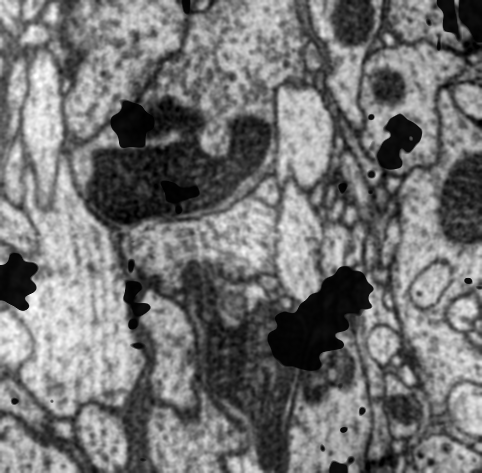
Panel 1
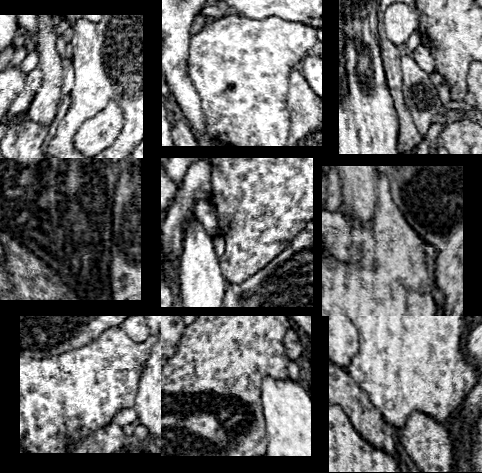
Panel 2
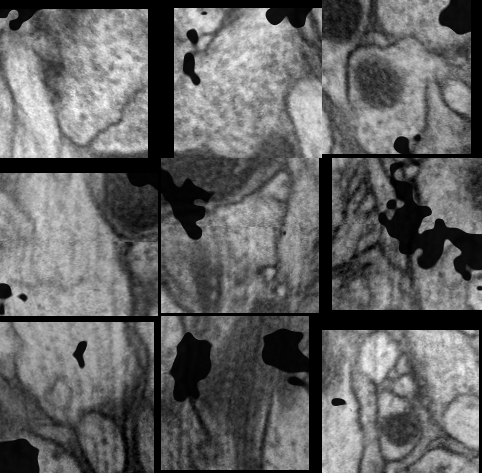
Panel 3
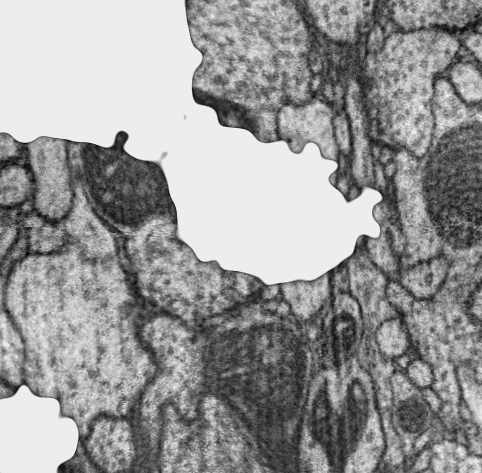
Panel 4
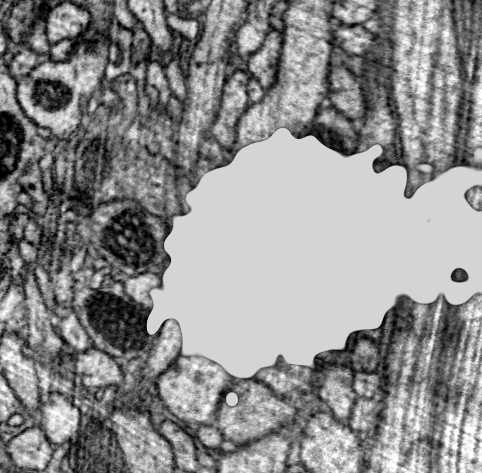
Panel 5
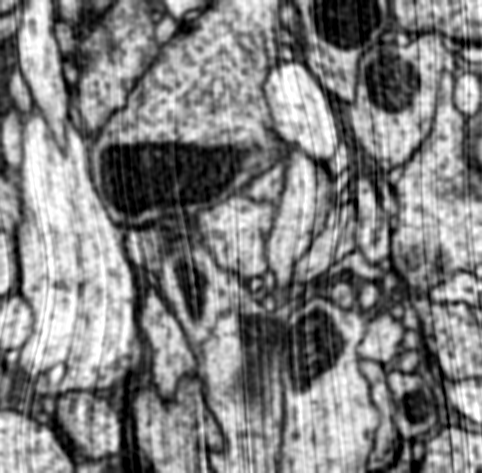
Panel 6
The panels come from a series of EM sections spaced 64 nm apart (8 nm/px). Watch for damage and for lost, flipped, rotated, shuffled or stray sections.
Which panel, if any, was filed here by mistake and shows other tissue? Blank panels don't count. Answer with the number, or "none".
5

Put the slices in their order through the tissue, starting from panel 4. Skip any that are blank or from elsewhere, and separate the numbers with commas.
4, 2, 1, 3, 6

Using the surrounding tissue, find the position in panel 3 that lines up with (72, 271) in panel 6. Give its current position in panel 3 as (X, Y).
(47, 276)

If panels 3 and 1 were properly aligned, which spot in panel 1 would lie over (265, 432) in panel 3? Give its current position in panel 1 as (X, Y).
(292, 411)

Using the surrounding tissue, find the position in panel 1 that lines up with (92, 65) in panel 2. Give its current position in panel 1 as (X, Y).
(421, 220)

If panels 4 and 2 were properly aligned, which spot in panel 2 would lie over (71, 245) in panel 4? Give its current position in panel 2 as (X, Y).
(379, 259)

